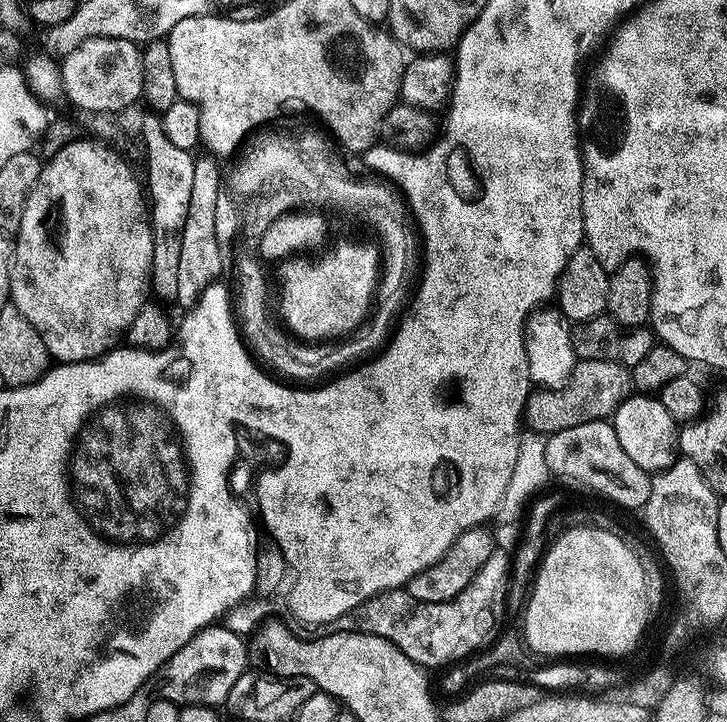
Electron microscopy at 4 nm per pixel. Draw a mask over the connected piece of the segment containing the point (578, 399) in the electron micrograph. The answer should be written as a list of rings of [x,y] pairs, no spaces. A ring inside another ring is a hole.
[[[577,360],[570,378],[559,388],[541,387],[528,394],[523,423],[533,432],[551,434],[582,426],[582,422],[608,420],[619,404],[630,395],[630,372],[623,364],[601,360]]]

